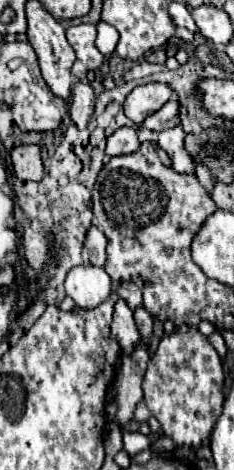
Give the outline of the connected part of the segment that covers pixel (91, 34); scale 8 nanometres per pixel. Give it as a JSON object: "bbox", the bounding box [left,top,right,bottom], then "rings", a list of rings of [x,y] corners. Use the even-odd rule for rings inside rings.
{"bbox":[66,24,104,82],"rings":[[[94,24],[70,26],[66,30],[66,38],[76,52],[76,62],[72,66],[72,74],[84,82],[88,70],[96,70],[104,62],[104,56],[98,52],[98,48],[94,44],[96,42],[96,26]]]}

